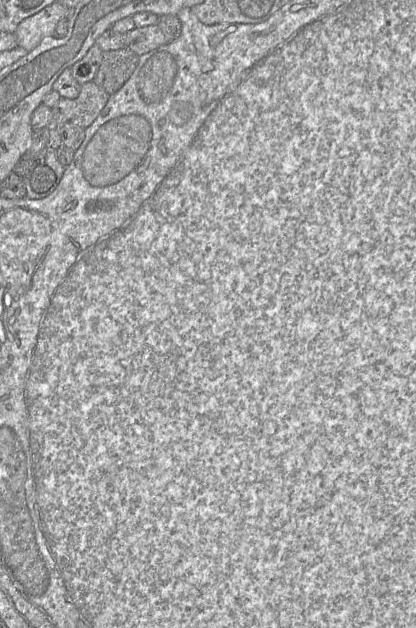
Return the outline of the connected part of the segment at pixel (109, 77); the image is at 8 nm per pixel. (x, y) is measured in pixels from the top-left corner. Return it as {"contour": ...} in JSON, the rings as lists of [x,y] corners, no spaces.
{"contour":[[[129,48],[103,51],[100,67],[93,79],[106,93],[116,93],[130,78],[139,56]]]}

